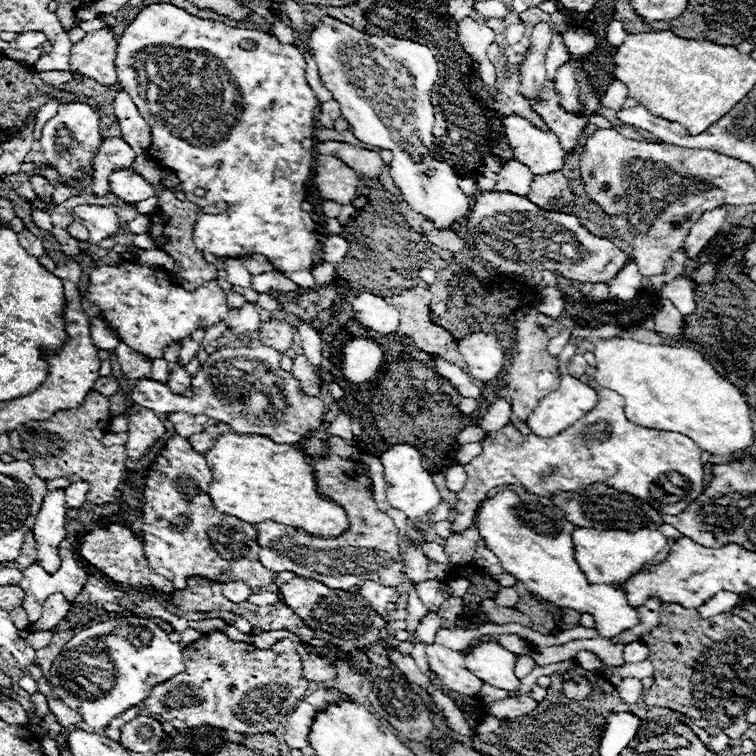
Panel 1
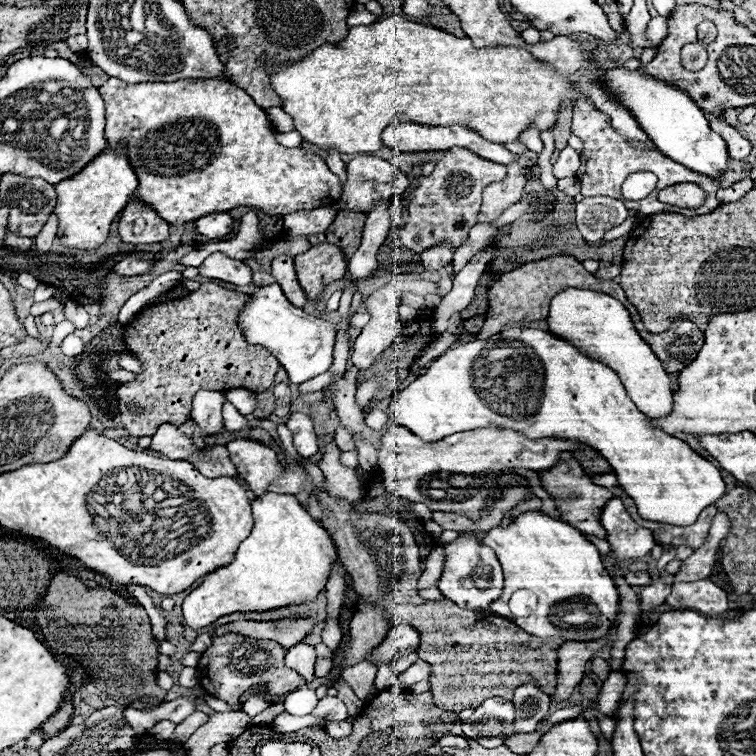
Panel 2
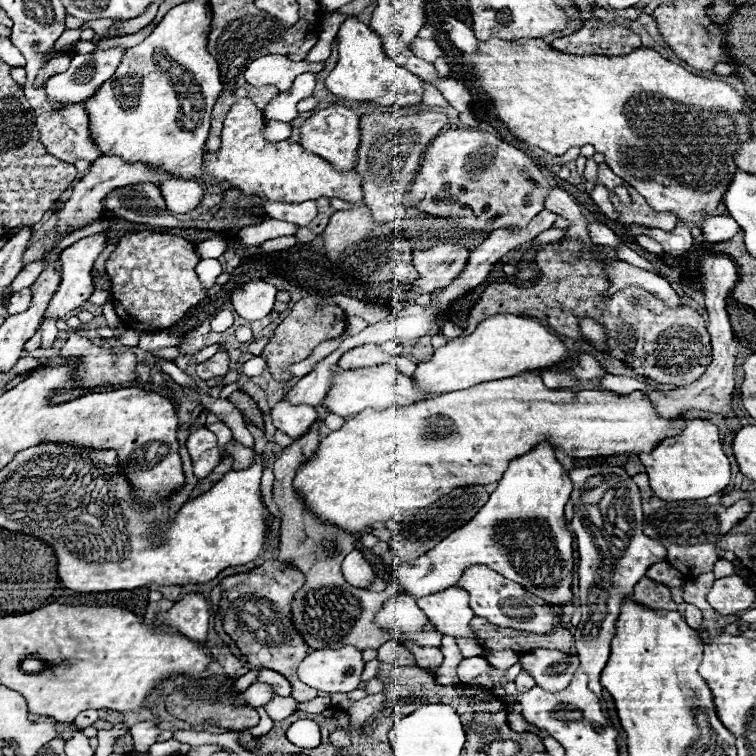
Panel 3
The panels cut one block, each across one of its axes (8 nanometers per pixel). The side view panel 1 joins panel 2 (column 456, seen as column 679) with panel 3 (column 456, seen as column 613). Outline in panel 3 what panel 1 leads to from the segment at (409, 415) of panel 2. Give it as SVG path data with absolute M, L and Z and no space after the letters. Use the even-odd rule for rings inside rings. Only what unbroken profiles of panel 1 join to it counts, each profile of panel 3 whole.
M496 314L478 324L478 328L470 336L460 336L446 346L434 350L432 358L426 362L418 362L414 372L414 380L418 388L430 394L446 394L452 390L464 390L488 380L500 380L518 376L526 370L550 368L560 362L566 362L568 350L562 340L548 332L542 324L514 316L514 314Z

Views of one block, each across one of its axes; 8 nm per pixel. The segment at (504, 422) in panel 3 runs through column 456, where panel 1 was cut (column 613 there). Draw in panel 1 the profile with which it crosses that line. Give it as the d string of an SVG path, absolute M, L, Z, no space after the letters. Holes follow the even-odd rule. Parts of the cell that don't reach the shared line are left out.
M606 388L598 390L598 404L596 404L594 410L590 410L584 418L580 418L580 422L574 422L568 430L564 430L564 432L560 432L560 434L556 434L556 436L552 436L552 438L540 438L540 436L536 436L536 434L522 436L522 434L520 434L512 424L504 426L504 430L498 430L498 432L486 434L484 440L482 440L482 454L478 454L476 458L472 458L472 462L468 462L468 464L464 466L464 470L466 470L466 474L468 474L468 480L466 480L464 488L456 494L456 506L454 506L454 510L456 510L456 520L454 520L456 526L454 526L454 522L452 522L452 530L454 530L454 532L461 532L471 526L472 522L468 525L468 514L474 512L476 506L486 498L488 490L490 490L490 488L496 488L496 486L520 484L520 486L524 486L524 488L526 488L528 492L532 492L532 494L536 492L536 494L540 494L540 496L550 498L552 492L558 492L558 490L562 490L562 492L574 492L574 490L584 488L584 486L588 486L588 484L592 484L592 482L604 482L606 486L616 486L616 490L624 490L624 492L628 492L628 494L636 494L638 498L644 498L652 508L660 510L662 514L680 514L680 512L684 512L686 506L688 506L692 500L696 500L696 498L702 494L702 490L704 490L704 488L702 488L702 476L704 476L704 470L702 470L702 462L700 462L700 448L696 446L696 442L692 442L688 436L678 434L678 432L664 432L664 430L644 428L644 426L638 426L638 424L626 420L626 416L624 416L624 398L622 398L620 394L616 394L616 392L612 392L612 390L606 390ZM672 472L676 472L676 474L682 476L682 488L676 486L676 484L668 478Z

